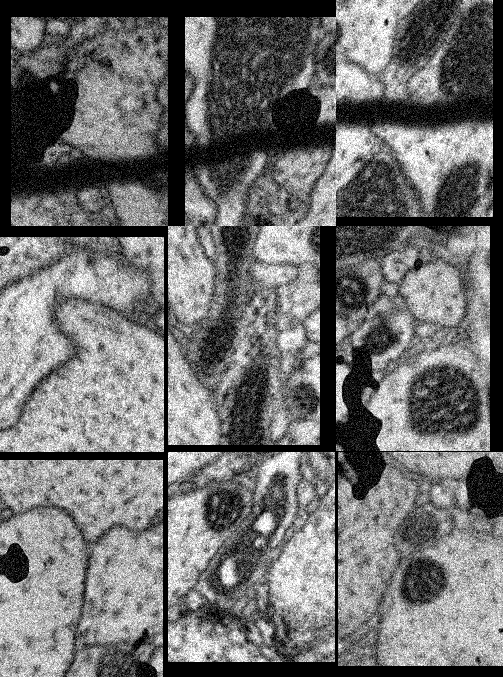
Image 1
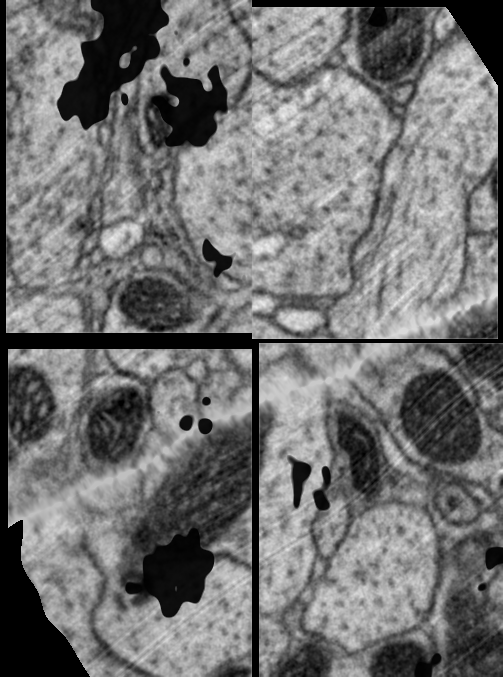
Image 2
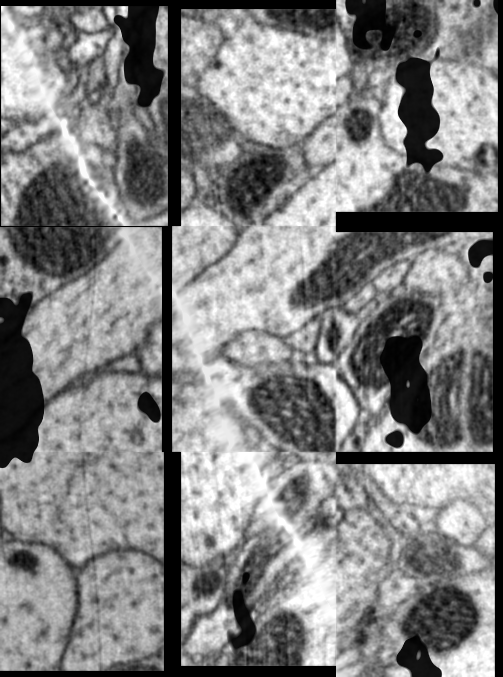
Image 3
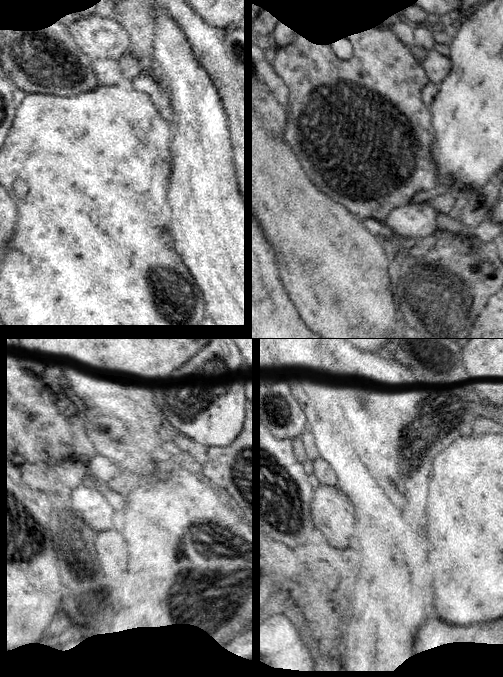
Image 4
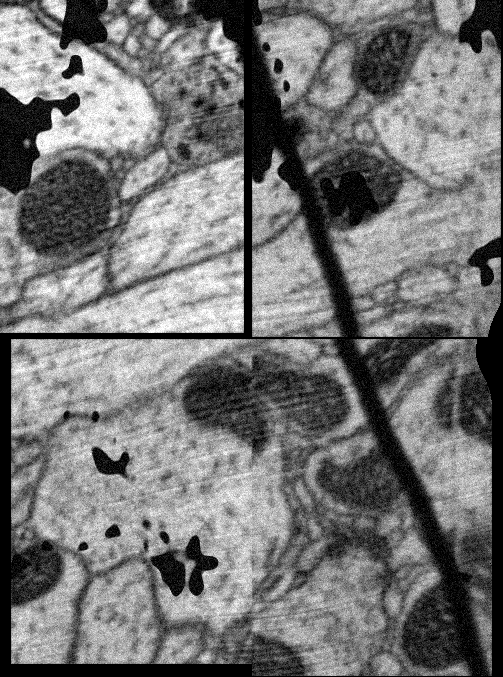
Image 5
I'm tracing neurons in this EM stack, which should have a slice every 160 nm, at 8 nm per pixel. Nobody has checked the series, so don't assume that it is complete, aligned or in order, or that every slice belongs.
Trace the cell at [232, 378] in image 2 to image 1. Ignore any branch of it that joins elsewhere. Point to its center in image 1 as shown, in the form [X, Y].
[293, 303]

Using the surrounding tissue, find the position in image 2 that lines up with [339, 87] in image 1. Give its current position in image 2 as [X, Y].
[341, 629]

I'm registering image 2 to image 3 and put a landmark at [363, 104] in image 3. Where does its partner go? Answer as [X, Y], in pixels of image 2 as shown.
[282, 590]

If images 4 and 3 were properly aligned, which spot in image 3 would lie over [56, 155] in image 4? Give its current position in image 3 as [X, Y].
[64, 514]

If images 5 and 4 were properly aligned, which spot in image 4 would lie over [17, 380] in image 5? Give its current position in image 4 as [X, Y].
[188, 70]

